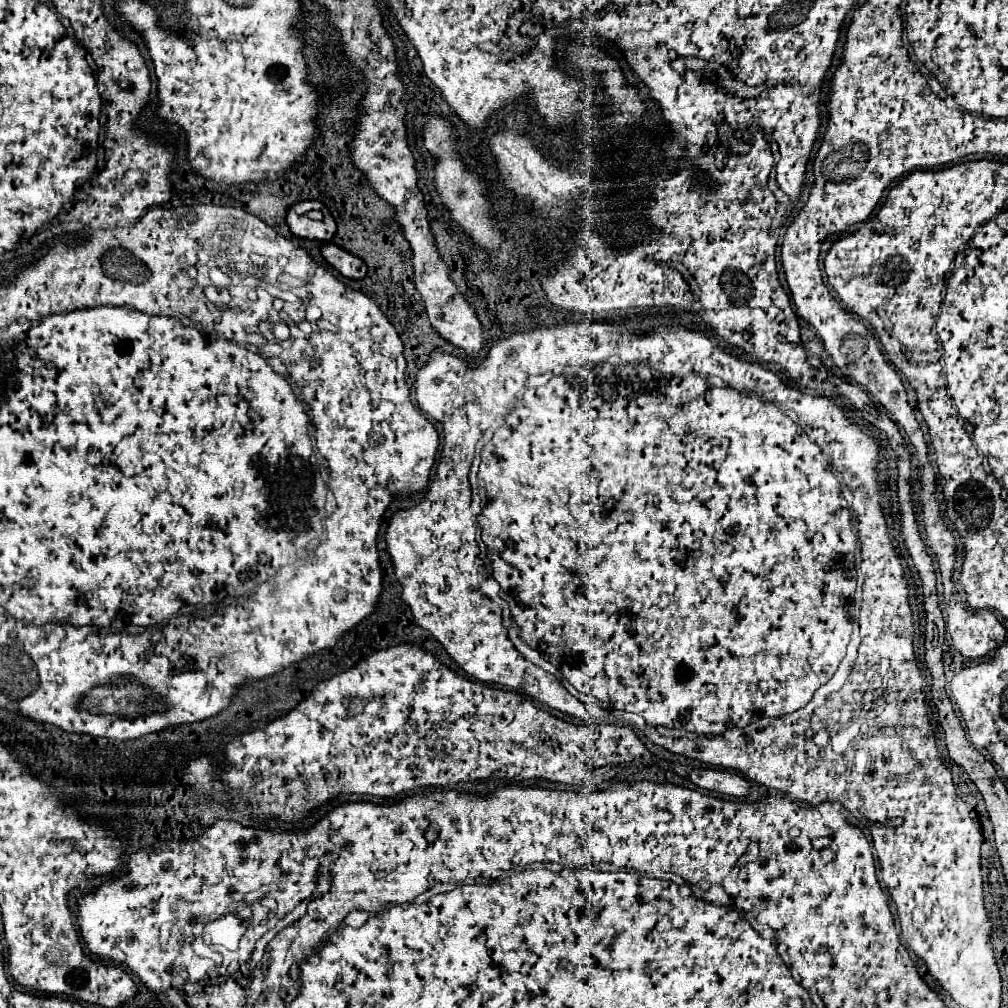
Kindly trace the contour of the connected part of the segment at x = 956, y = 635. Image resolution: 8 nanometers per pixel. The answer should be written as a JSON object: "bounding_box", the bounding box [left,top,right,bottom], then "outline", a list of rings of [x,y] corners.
{"bounding_box":[945,599,1007,657],"outline":[[[953,599],[945,611],[947,631],[963,657],[985,657],[1005,641],[1007,631],[993,613],[965,613],[965,605],[957,599]]]}

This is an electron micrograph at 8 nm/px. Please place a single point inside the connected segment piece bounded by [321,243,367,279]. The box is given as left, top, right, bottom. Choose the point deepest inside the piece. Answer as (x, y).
(347, 264)

